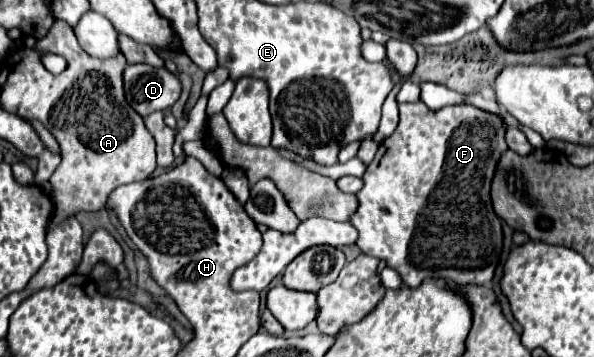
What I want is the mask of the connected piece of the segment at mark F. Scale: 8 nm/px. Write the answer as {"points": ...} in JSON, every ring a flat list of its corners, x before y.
{"points":[[417,101,417,103,405,103,399,105,399,125,395,129,395,133,385,139,379,145,379,151,375,155,375,159,369,163,365,175,363,175,363,189,357,193,359,199,359,207,357,211,349,217,349,223,357,229,359,237,355,241,355,245,369,257,377,257,381,261,385,261,387,267,395,269,401,279,403,285,407,287,417,287,421,285,425,279,443,279,447,283,459,283,459,285,467,285,467,283,475,283,475,285,487,285,493,279,499,255,501,255,501,245,503,245,503,231,501,231,501,221,497,219,493,207,491,207,491,197,489,197,489,187,491,187,491,179,495,173,495,165,501,157,501,153,507,149,505,143,505,125,501,121,501,117,497,115,489,115,473,105,447,105,441,107,437,111,429,109,425,103]]}

